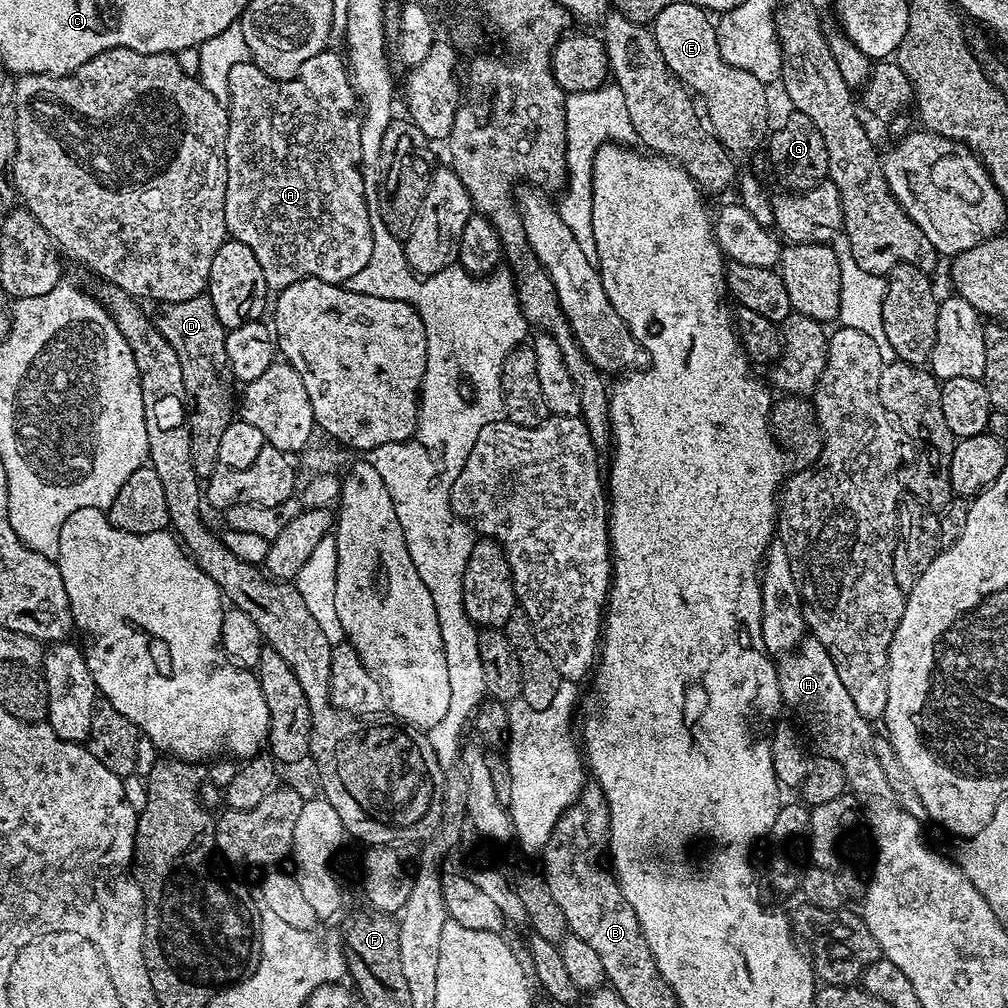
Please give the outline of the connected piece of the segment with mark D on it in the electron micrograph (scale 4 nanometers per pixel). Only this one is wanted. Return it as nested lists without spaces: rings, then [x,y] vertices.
[[[207,294],[195,296],[186,302],[164,304],[162,310],[164,320],[156,320],[156,329],[162,338],[166,338],[166,342],[170,342],[170,346],[174,346],[182,366],[182,382],[186,382],[190,405],[186,427],[192,435],[192,465],[197,476],[207,478],[220,462],[218,446],[222,442],[222,434],[226,434],[226,426],[230,426],[234,419],[234,377],[226,354],[226,330],[222,322],[218,322],[214,302],[210,302]]]

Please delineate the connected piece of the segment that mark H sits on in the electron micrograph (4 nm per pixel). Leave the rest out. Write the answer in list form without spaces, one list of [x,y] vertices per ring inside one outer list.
[[[815,638],[801,640],[795,652],[779,661],[778,671],[781,701],[804,715],[809,734],[820,743],[819,751],[842,766],[848,779],[848,788],[860,798],[892,796],[894,790],[884,769],[887,768],[885,761],[880,759],[875,750],[877,733],[872,733],[873,725],[862,718],[862,714],[858,714],[858,706],[854,706],[854,698],[850,698],[850,690],[842,686],[842,678],[838,678],[834,658],[830,658],[826,646],[822,646],[822,642]]]

